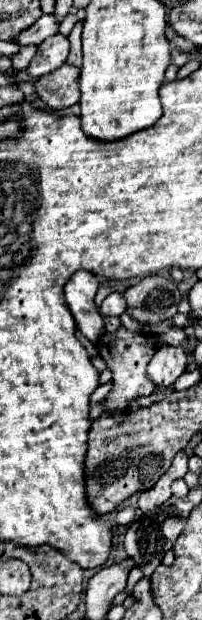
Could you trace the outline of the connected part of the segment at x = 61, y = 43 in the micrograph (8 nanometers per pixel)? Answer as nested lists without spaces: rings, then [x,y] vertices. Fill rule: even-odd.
[[[63,34],[49,36],[43,44],[39,44],[35,58],[27,66],[27,72],[33,78],[41,78],[53,70],[57,70],[61,64],[65,64],[69,56],[69,40]]]

